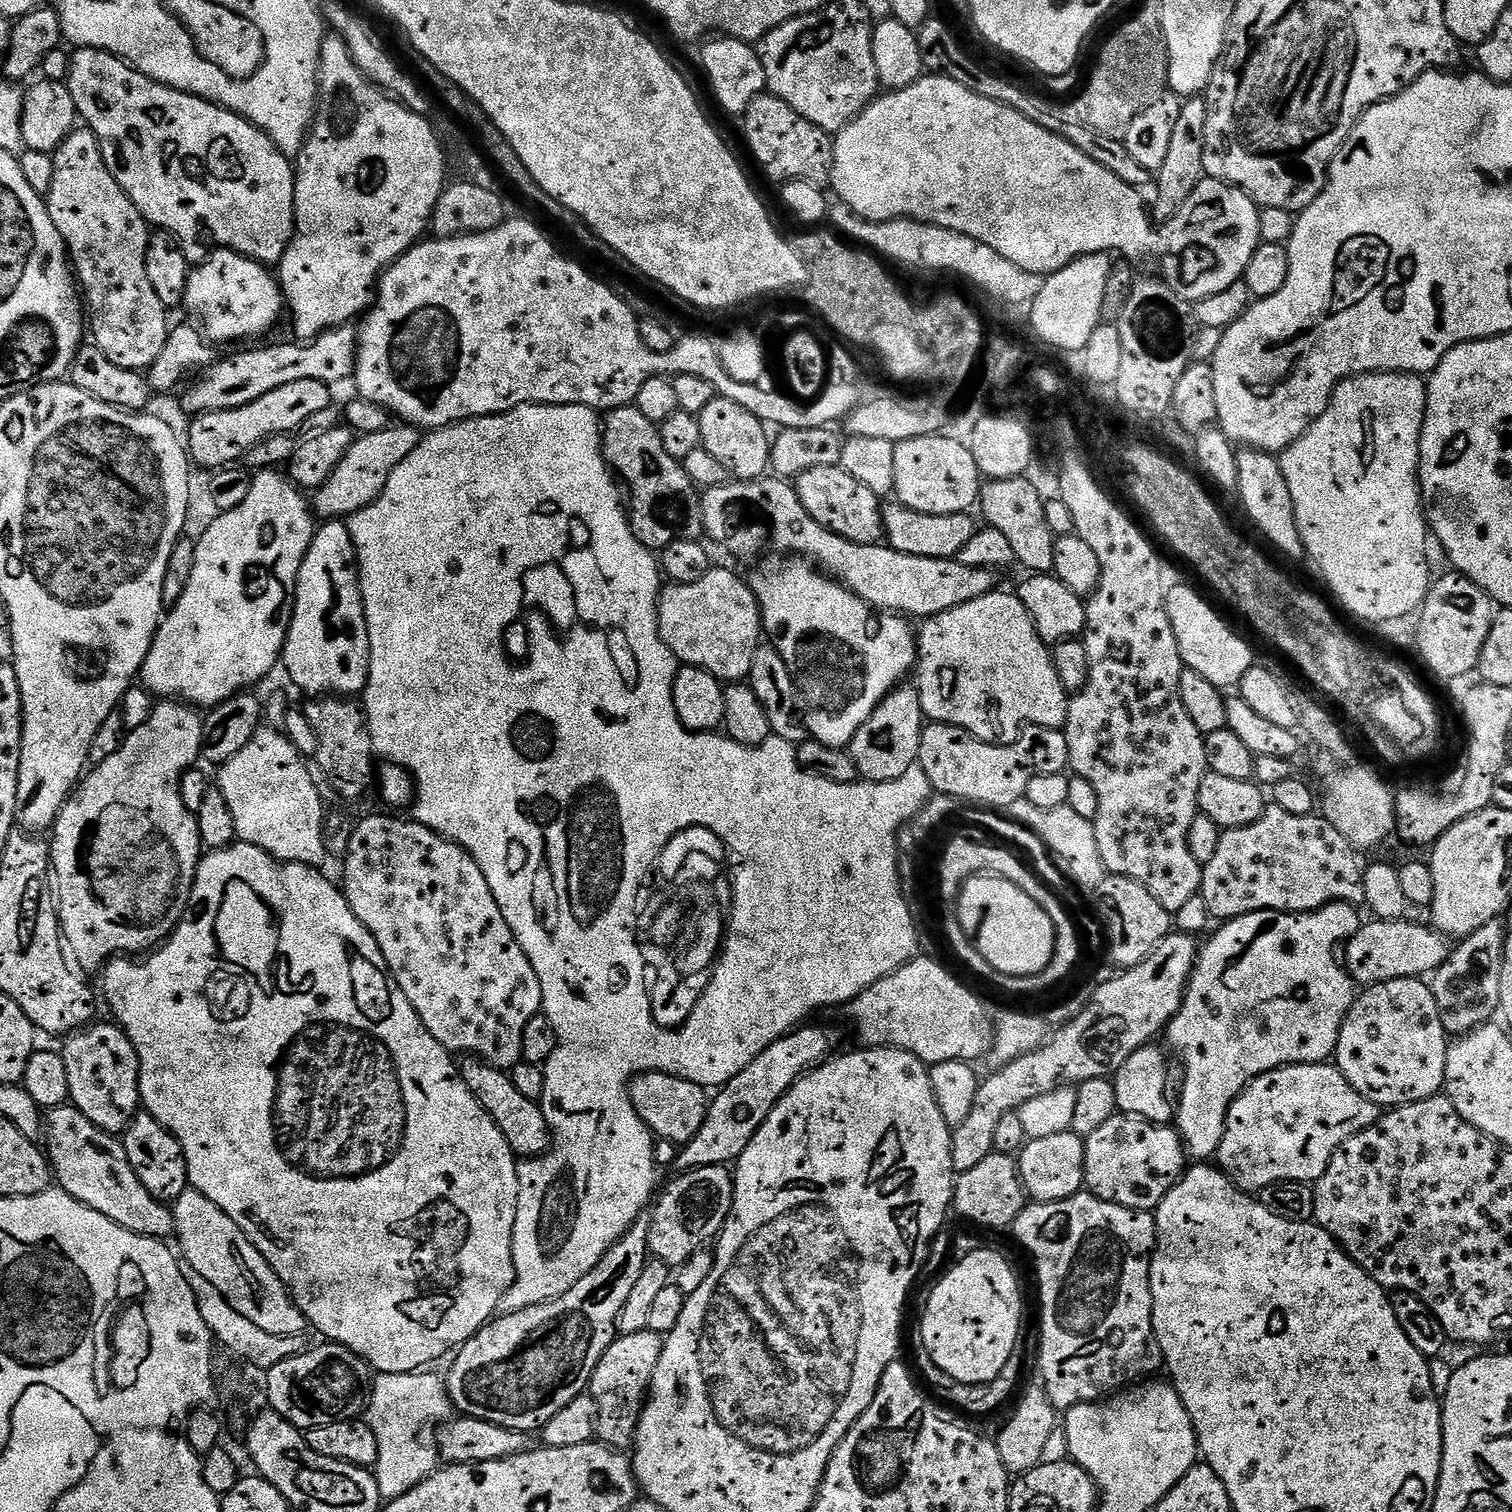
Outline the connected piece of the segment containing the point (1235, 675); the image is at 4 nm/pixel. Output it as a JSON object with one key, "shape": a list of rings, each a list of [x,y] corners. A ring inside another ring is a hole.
{"shape":[[[1176,584],[1173,588],[1171,585],[1164,597],[1164,608],[1168,612],[1184,667],[1202,674],[1202,678],[1214,682],[1218,689],[1235,689],[1240,679],[1254,667],[1251,646],[1188,584]]]}

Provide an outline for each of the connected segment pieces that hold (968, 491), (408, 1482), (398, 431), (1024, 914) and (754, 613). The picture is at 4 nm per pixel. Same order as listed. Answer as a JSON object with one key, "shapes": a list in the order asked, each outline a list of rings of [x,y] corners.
{"shapes":[[[[945,434],[902,440],[894,450],[894,496],[899,503],[922,514],[967,513],[977,507],[982,477],[967,443],[959,444]]],[[[424,1370],[419,1374],[382,1372],[373,1379],[366,1422],[374,1430],[374,1438],[378,1438],[378,1458],[374,1465],[374,1475],[378,1490],[385,1501],[396,1500],[436,1471],[436,1437],[432,1434],[424,1435],[443,1424],[453,1412],[452,1399],[448,1397],[448,1385],[441,1377],[439,1380],[432,1370]]],[[[394,424],[386,431],[357,437],[332,472],[331,478],[317,489],[316,500],[314,496],[312,502],[315,515],[322,520],[343,519],[372,504],[381,496],[398,463],[417,448],[421,439],[419,429],[405,424]]],[[[991,874],[971,876],[960,887],[960,896],[956,899],[954,911],[965,937],[975,944],[986,962],[994,966],[994,970],[1007,976],[1039,976],[1051,965],[1056,945],[1056,928],[1050,922],[1046,910],[1042,910],[1042,906],[1038,906],[1038,902],[1034,902],[1030,894],[1018,890],[1014,882]]],[[[714,566],[706,574],[706,578],[698,578],[698,582],[685,584],[669,583],[661,591],[658,610],[660,637],[674,653],[681,665],[690,668],[701,668],[721,682],[744,682],[748,680],[750,670],[754,666],[754,654],[762,647],[762,625],[760,622],[760,603],[752,593],[751,583],[740,576],[735,576],[728,568]]]]}

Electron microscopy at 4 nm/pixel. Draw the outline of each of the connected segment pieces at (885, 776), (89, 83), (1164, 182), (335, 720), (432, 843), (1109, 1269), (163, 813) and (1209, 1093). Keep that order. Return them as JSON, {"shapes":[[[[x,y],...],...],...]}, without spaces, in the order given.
{"shapes":[[[[901,686],[885,698],[874,714],[854,734],[846,751],[851,756],[861,781],[869,784],[894,782],[920,759],[920,743],[926,727],[926,717],[920,705],[919,687]]],[[[77,47],[71,53],[72,65],[68,71],[67,86],[70,94],[74,98],[79,119],[98,138],[102,158],[114,174],[118,186],[126,190],[126,194],[138,206],[138,210],[144,215],[153,229],[169,232],[181,242],[188,240],[209,240],[216,244],[217,249],[230,248],[234,252],[241,252],[252,260],[265,266],[279,265],[281,258],[286,254],[289,242],[296,233],[296,215],[294,214],[294,186],[296,185],[296,169],[293,161],[284,156],[282,150],[271,140],[267,133],[257,128],[246,117],[234,113],[221,104],[211,104],[208,100],[198,98],[194,94],[186,94],[182,90],[174,90],[165,84],[159,84],[157,80],[152,80],[146,74],[142,74],[137,68],[132,67],[124,60],[119,60],[114,54],[103,52],[101,48]]],[[[1188,98],[1178,110],[1174,131],[1170,134],[1170,146],[1160,171],[1155,173],[1156,201],[1151,201],[1150,216],[1153,221],[1169,220],[1190,198],[1192,191],[1205,179],[1202,150],[1206,150],[1206,102],[1203,98]]],[[[316,698],[308,705],[303,705],[302,711],[306,718],[310,718],[310,726],[318,734],[318,750],[314,760],[324,767],[324,772],[328,775],[328,784],[344,800],[356,800],[359,796],[364,796],[368,792],[368,787],[374,784],[374,753],[372,750],[372,739],[368,729],[368,715],[363,707],[352,698]]],[[[368,816],[361,824],[357,823],[353,827],[348,852],[342,858],[344,897],[350,902],[350,910],[354,910],[358,922],[362,922],[362,926],[370,930],[374,942],[378,942],[378,950],[382,950],[382,958],[386,958],[388,973],[396,979],[402,994],[406,994],[410,1006],[414,1006],[418,1018],[422,1018],[426,1030],[430,1030],[433,1038],[453,1054],[477,1056],[479,1060],[484,1060],[496,1068],[510,1070],[515,1064],[521,1063],[522,1030],[526,1030],[526,1022],[530,1022],[530,1018],[541,1015],[544,1006],[538,974],[534,974],[534,966],[530,966],[530,958],[526,958],[522,946],[518,946],[518,938],[514,938],[510,926],[506,926],[506,918],[502,918],[502,910],[498,910],[498,902],[494,902],[494,894],[486,882],[486,874],[478,870],[478,862],[474,862],[472,855],[453,840],[440,836],[414,818],[407,819],[399,820],[396,816]]],[[[1082,1190],[1077,1196],[1058,1202],[1025,1203],[1010,1232],[1036,1259],[1036,1280],[1040,1283],[1040,1372],[1055,1409],[1099,1402],[1147,1377],[1147,1372],[1161,1371],[1164,1355],[1156,1345],[1150,1290],[1150,1266],[1156,1250],[1156,1217],[1152,1212],[1118,1206]]],[[[161,699],[153,707],[150,718],[146,718],[146,722],[142,722],[142,726],[131,729],[125,735],[120,748],[114,750],[114,754],[110,754],[110,758],[106,758],[106,762],[95,765],[76,785],[72,795],[60,807],[60,813],[50,832],[50,872],[54,877],[54,896],[58,901],[63,943],[66,945],[71,959],[85,973],[99,973],[109,960],[119,957],[121,954],[151,953],[171,936],[175,928],[179,926],[180,919],[188,912],[192,887],[196,881],[196,871],[202,859],[202,845],[196,813],[186,810],[186,802],[182,802],[180,779],[189,768],[197,763],[196,759],[198,761],[201,759],[203,747],[204,722],[201,713],[195,707],[189,706],[179,699]]],[[[1327,904],[1313,912],[1251,912],[1221,923],[1217,927],[1220,929],[1205,944],[1203,941],[1196,964],[1192,967],[1192,977],[1188,979],[1182,1006],[1166,1029],[1167,1047],[1176,1051],[1176,1056],[1184,1067],[1184,1085],[1180,1088],[1180,1100],[1178,1096],[1178,1103],[1174,1108],[1174,1127],[1184,1142],[1189,1161],[1208,1162],[1215,1157],[1216,1151],[1222,1146],[1222,1134],[1226,1134],[1226,1118],[1230,1106],[1243,1094],[1251,1080],[1257,1080],[1259,1076],[1275,1068],[1287,1068],[1290,1064],[1323,1064],[1333,1059],[1340,1027],[1358,995],[1357,985],[1338,959],[1338,949],[1361,926],[1362,917],[1356,912],[1359,911],[1350,904]]]]}

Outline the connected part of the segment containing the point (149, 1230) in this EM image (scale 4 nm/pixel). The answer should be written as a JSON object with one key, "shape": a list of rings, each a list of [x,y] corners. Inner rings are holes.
{"shape":[[[67,1103],[60,1108],[47,1109],[47,1140],[48,1163],[52,1166],[54,1180],[60,1191],[98,1210],[98,1214],[106,1214],[110,1222],[134,1234],[167,1241],[175,1233],[176,1219],[172,1216],[172,1208],[154,1198],[154,1194],[150,1194],[150,1190],[138,1182],[138,1174],[134,1174],[130,1158],[126,1158],[124,1142],[119,1135],[94,1126],[86,1114]]]}

